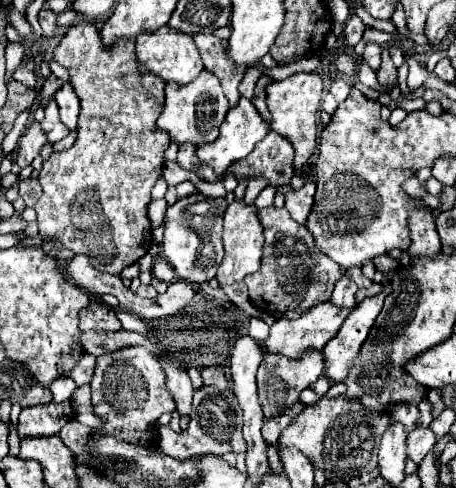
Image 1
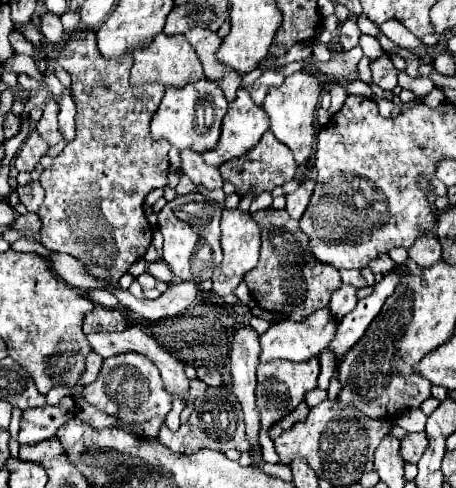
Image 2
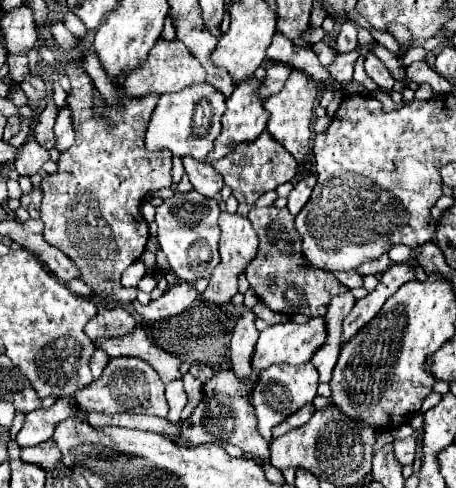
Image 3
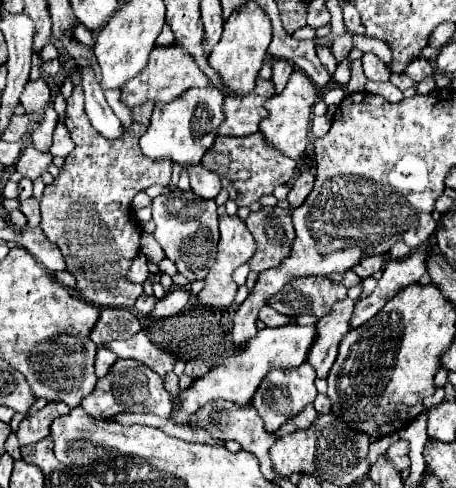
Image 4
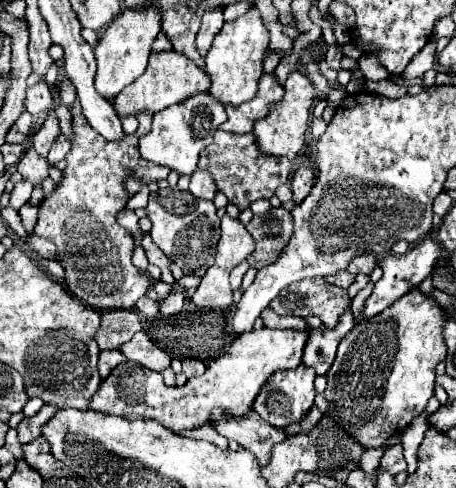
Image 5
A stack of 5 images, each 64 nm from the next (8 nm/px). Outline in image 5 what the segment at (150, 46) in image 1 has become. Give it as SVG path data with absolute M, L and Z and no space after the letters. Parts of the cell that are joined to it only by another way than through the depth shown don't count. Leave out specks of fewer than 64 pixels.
M176 50L158 52L158 54L150 56L146 72L140 78L136 78L132 84L128 84L128 88L124 88L124 92L120 92L120 96L116 96L114 108L116 108L118 116L138 114L142 110L160 112L160 110L164 110L164 108L168 108L172 104L178 104L178 102L186 100L188 96L208 92L208 88L210 88L208 74L204 70L200 70L184 54L178 54Z

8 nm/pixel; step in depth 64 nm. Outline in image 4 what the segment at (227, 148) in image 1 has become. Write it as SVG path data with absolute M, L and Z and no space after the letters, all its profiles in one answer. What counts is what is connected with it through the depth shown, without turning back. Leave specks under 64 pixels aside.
M256 80L254 98L248 96L226 96L224 100L224 122L218 128L220 136L250 136L258 132L260 120L268 116L264 102L274 94L274 86L270 80Z

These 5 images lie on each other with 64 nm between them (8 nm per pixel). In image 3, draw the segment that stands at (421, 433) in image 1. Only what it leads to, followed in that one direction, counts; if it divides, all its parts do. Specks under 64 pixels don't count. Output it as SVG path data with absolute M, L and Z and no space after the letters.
M416 434L394 442L394 454L400 460L400 464L404 464L404 466L406 464L414 464L416 450L418 450L418 436Z

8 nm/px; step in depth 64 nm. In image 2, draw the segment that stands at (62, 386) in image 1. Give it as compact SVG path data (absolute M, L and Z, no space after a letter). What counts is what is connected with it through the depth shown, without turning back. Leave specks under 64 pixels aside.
M57 386L52 388L47 394L46 394L46 403L48 405L55 405L59 403L59 401L65 397L65 396L71 396L72 390L68 388L64 388L61 386Z

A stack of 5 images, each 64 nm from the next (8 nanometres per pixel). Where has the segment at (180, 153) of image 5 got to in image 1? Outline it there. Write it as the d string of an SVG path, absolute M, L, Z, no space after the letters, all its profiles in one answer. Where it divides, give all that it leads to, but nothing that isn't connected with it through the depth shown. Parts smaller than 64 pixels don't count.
M202 70L200 76L190 84L166 84L166 104L164 112L158 118L158 128L168 132L170 138L178 144L192 142L198 146L204 142L214 142L218 138L218 128L224 122L228 108L228 98L222 92L220 80L212 72Z

